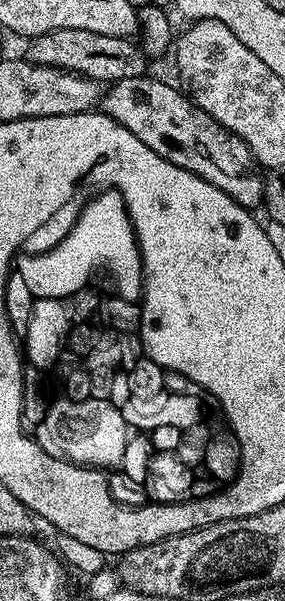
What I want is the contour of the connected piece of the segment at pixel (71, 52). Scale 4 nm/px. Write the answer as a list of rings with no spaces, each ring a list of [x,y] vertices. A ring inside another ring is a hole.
[[[58,28],[54,32],[39,34],[31,39],[27,57],[39,66],[49,66],[59,70],[69,70],[84,78],[93,78],[102,84],[118,80],[142,78],[149,73],[149,55],[132,38],[102,36],[98,32],[86,32],[86,28]]]

